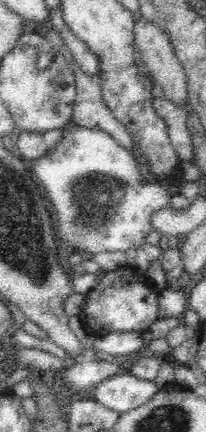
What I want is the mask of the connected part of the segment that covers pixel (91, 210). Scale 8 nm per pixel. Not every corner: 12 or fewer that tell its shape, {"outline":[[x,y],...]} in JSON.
{"outline":[[72,118],[26,161],[57,243],[127,253],[172,206],[133,154]]}

